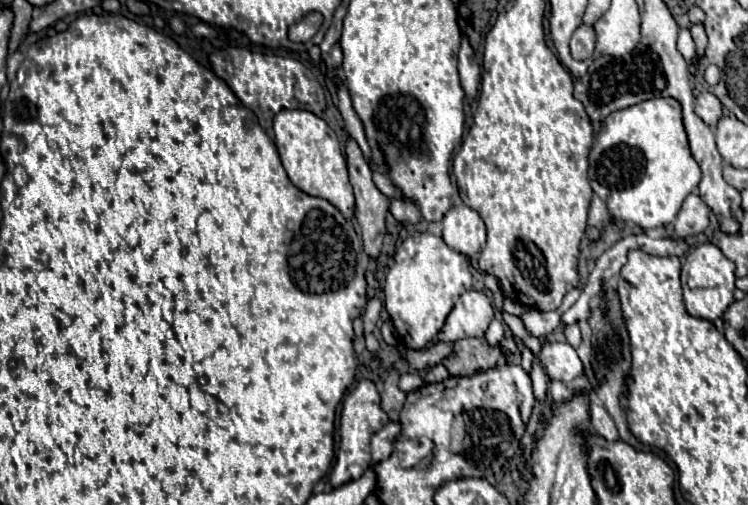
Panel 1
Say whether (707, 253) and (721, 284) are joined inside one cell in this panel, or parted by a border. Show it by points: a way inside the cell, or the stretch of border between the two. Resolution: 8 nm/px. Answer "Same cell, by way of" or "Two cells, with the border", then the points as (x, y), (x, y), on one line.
Same cell, by way of (701, 250), (699, 258), (709, 273)

